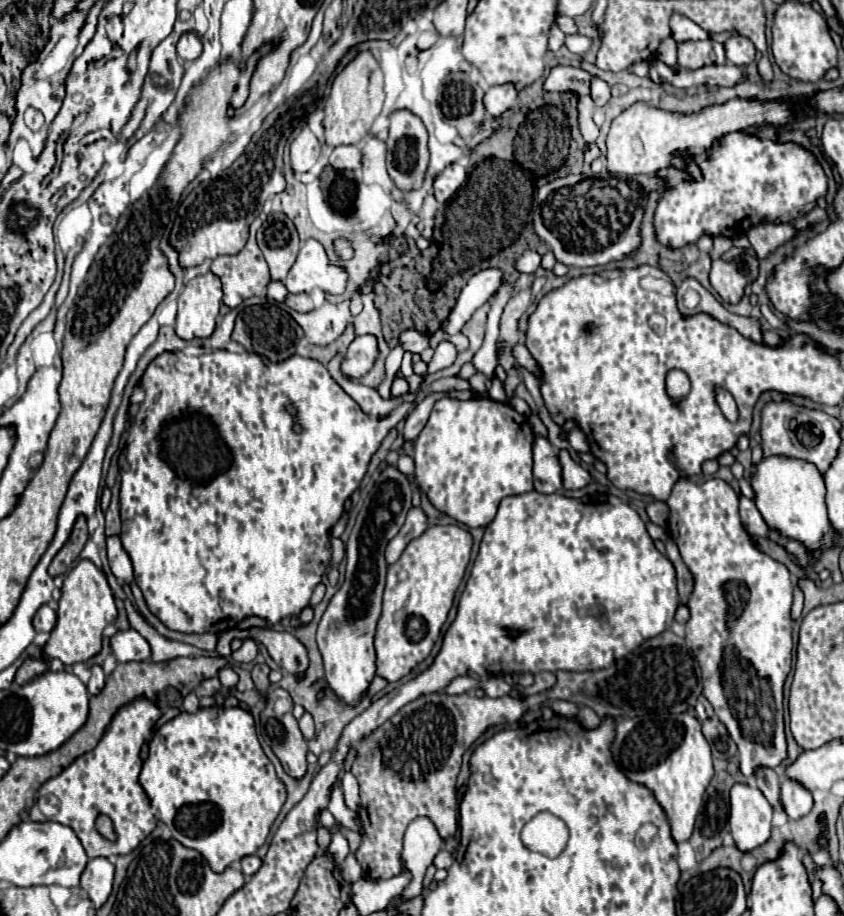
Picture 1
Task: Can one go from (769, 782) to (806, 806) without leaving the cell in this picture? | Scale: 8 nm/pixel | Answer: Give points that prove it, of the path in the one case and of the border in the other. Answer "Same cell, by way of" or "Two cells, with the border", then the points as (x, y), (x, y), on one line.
Two cells, with the border (783, 778), (780, 786), (780, 796), (782, 806), (784, 806), (784, 813)

